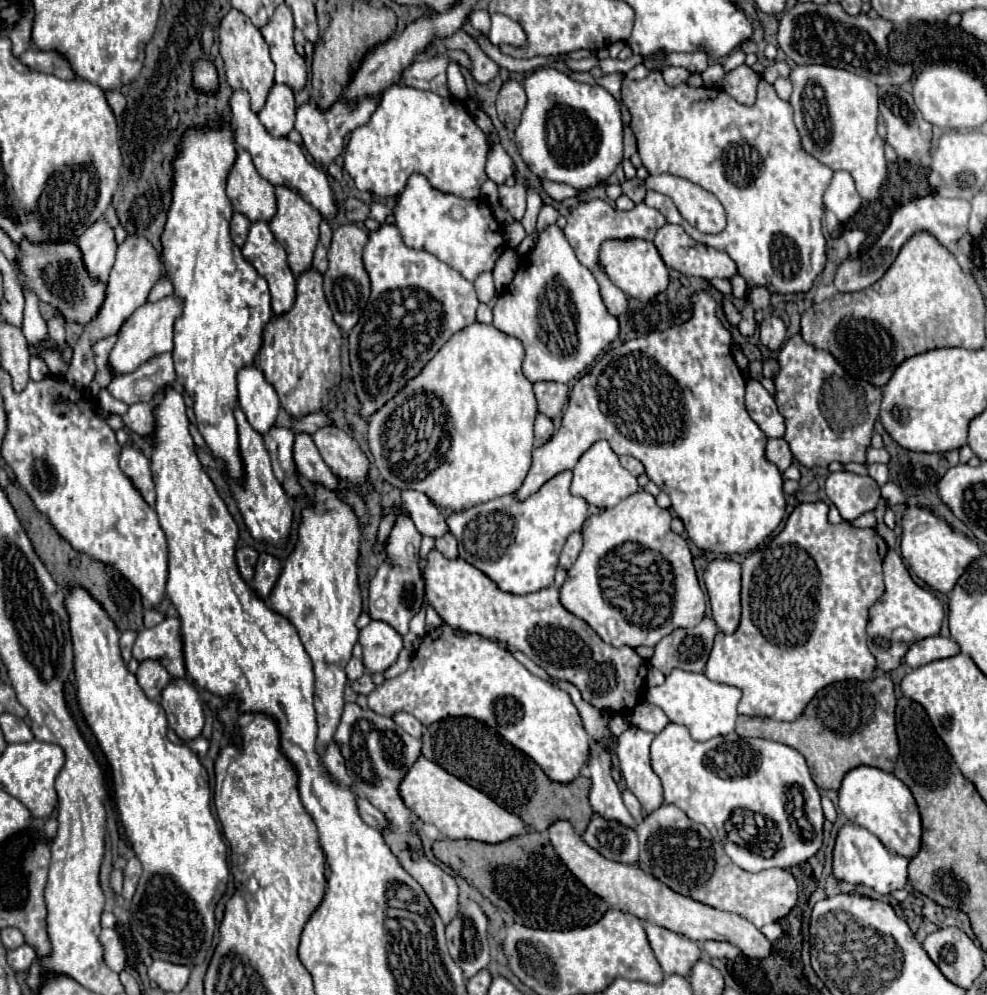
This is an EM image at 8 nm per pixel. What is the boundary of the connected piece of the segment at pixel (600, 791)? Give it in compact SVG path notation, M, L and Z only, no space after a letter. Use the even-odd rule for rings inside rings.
M608 741L604 743L592 743L592 753L588 761L588 773L592 779L592 791L590 791L590 805L594 813L598 813L604 819L612 819L616 823L624 823L624 827L636 827L636 819L628 813L628 809L622 803L620 789L616 787L612 773L610 773L610 749Z

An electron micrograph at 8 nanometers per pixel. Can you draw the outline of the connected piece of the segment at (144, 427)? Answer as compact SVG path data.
M161 389L157 391L150 403L134 403L128 413L122 417L124 425L138 435L148 435L156 429L156 421L152 415L153 408L161 403Z

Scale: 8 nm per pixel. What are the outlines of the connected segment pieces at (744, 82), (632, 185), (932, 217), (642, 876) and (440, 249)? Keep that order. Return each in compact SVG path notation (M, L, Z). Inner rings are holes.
M740 65L734 71L730 71L728 75L724 75L722 89L728 91L728 95L732 95L732 99L736 99L738 103L752 105L756 101L758 81L760 81L758 73L754 73L746 65Z
M638 177L636 179L628 179L624 185L624 195L628 195L634 203L642 203L644 201L644 195L646 195L646 185L644 181L640 181Z
M926 195L920 199L914 199L906 205L902 205L894 215L892 215L892 223L888 225L888 229L882 233L882 237L874 243L872 249L868 249L864 255L860 257L850 257L848 261L844 261L836 273L834 285L840 293L850 293L850 291L862 291L870 285L874 285L886 271L888 267L894 263L898 251L902 249L902 245L918 231L928 231L940 245L944 247L952 247L958 239L962 239L968 231L968 215L970 215L970 203L964 199L946 199L940 195Z
M556 821L550 831L548 837L556 849L556 853L560 855L560 859L566 863L566 867L594 893L600 895L604 901L608 901L608 905L612 909L618 911L626 911L636 915L638 919L644 921L652 921L660 927L666 927L678 935L684 935L692 941L728 941L732 945L736 945L746 957L752 959L766 959L772 953L772 943L762 935L760 929L756 929L750 921L746 921L744 917L736 915L736 913L728 913L728 911L720 911L714 909L710 905L704 905L700 901L694 901L686 895L680 895L676 891L672 891L668 885L660 883L658 879L654 879L652 875L644 873L638 865L624 865L624 863L616 863L616 861L608 861L604 859L598 851L590 849L580 835L574 833L572 825L568 821Z
M412 175L408 179L404 193L398 197L394 217L396 227L408 247L432 253L442 263L464 275L468 281L474 281L482 271L492 271L496 259L508 247L502 235L502 225L494 219L486 201L440 193L428 183L424 175ZM454 207L456 217L450 215Z

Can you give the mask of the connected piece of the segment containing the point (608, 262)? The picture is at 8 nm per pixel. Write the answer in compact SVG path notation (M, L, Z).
M628 239L628 241L604 241L600 251L600 263L610 275L612 283L620 287L628 297L634 297L642 303L650 301L658 293L666 291L670 283L670 269L664 265L654 243L644 239Z

